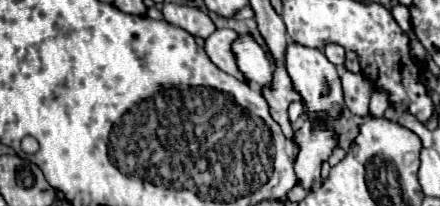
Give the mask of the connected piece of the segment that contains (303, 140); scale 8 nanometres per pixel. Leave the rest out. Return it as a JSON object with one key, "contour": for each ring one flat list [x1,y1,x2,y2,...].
{"contour":[[324,122,314,130,308,130,308,124,298,128,292,138,298,144,298,154,294,160,294,172,298,176,298,184,306,190,314,190,322,184,320,168,332,152,338,148,338,134,328,128]]}

